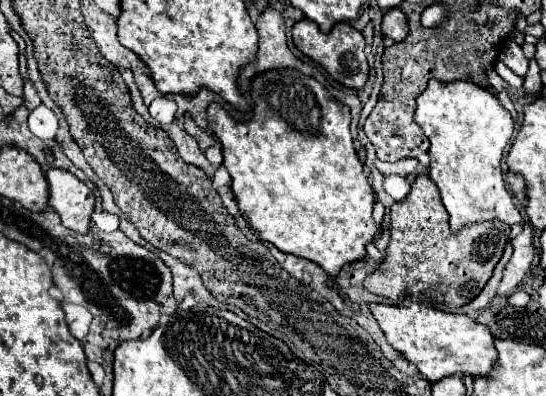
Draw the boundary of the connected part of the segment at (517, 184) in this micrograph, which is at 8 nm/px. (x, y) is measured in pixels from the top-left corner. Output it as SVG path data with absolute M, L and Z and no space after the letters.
M507 174L507 182L509 182L513 194L517 196L517 202L525 204L525 182L523 182L523 178L517 174Z

